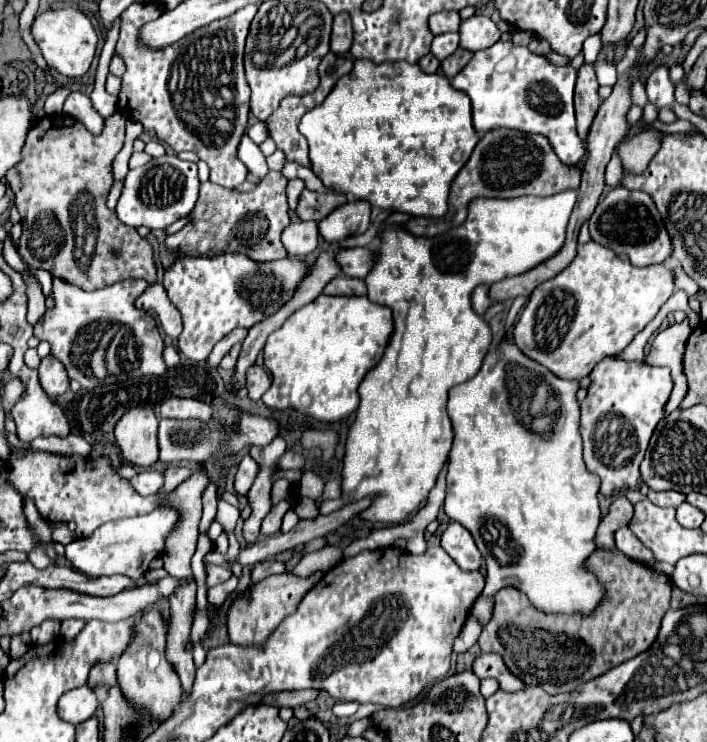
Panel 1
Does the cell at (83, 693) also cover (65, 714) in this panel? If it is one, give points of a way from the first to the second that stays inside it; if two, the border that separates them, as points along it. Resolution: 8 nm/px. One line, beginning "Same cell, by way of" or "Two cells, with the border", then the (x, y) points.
Same cell, by way of (73, 704)

